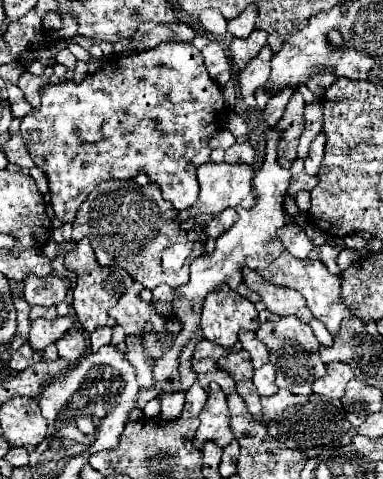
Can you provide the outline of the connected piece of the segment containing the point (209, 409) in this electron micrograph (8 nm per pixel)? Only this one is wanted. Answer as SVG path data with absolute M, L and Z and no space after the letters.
M210 391L206 405L198 415L200 427L196 431L194 445L198 449L202 449L202 445L206 441L214 441L220 447L226 447L234 439L228 417L230 415L228 415L228 407L226 407L226 395L222 391Z

